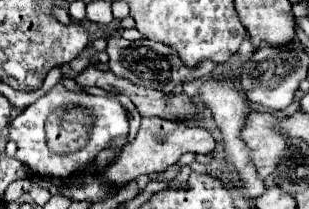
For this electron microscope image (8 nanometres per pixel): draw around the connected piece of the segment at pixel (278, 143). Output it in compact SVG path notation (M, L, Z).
M250 113L246 129L242 131L242 141L250 145L254 167L262 179L266 179L276 169L276 165L290 155L290 151L284 149L286 137L278 135L274 129L278 119L282 119L278 113Z

